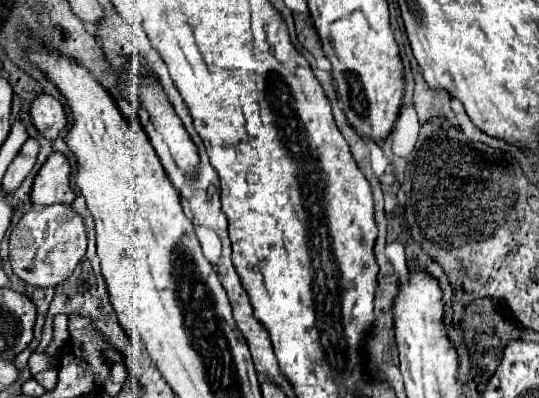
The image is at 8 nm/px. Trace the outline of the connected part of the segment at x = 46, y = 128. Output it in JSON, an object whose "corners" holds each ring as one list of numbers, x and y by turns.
{"corners":[[41,95,35,99,35,103,31,107,31,117,33,117,37,131,49,141,55,141,57,135,61,131,65,131,65,127,67,127,67,117,65,117,63,105,61,105,61,101,57,101,51,95]]}

